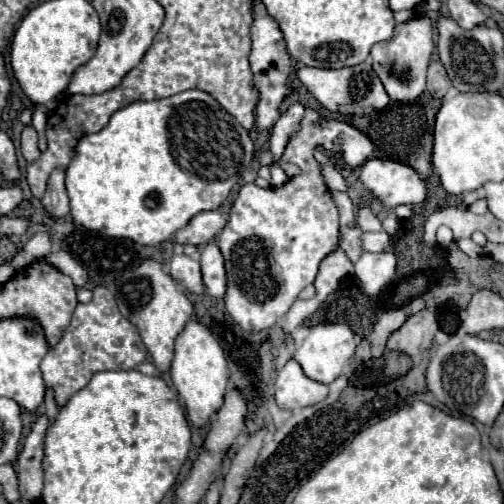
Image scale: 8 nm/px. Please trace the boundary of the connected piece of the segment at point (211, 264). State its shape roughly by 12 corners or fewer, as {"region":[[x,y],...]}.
{"region":[[215,242],[201,254],[201,272],[209,296],[227,292],[227,272]]}

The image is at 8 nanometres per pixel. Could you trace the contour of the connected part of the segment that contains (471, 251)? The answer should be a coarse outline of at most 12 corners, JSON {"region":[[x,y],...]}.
{"region":[[459,238],[455,244],[467,256],[477,258],[483,248],[471,238]]}

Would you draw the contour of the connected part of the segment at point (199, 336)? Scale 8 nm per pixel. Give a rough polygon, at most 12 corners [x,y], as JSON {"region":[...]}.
{"region":[[197,320],[175,340],[171,374],[193,426],[223,404],[223,348]]}

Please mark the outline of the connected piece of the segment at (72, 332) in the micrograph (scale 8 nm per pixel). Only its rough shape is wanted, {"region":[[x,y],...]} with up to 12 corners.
{"region":[[105,286],[41,362],[59,408],[101,370],[147,358]]}

